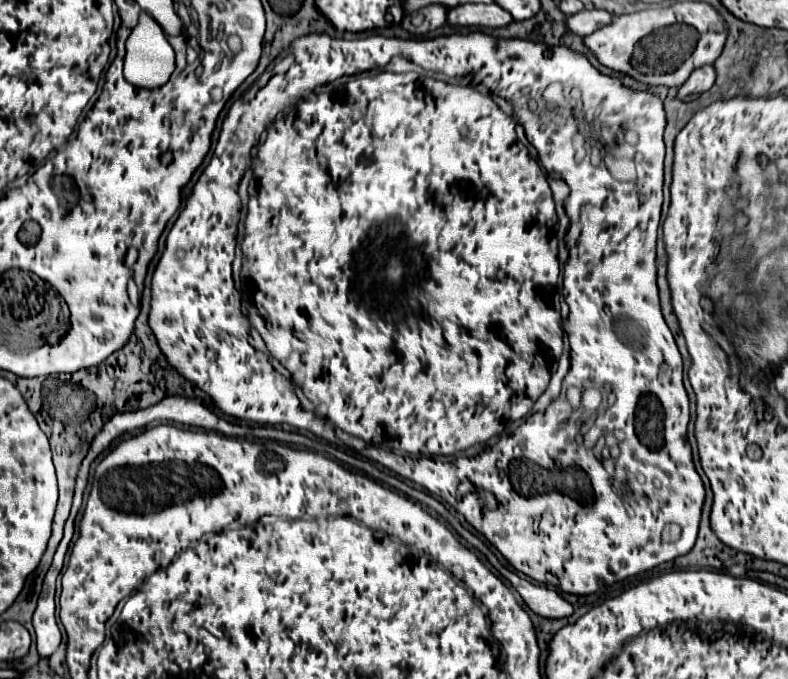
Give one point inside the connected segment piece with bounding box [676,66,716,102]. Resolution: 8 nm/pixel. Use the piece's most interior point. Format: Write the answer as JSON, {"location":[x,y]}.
{"location":[701,79]}

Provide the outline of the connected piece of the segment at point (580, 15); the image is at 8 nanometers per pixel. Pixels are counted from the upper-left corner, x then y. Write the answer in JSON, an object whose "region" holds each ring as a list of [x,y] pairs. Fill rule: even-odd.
{"region":[[[582,10],[576,12],[572,16],[566,16],[566,30],[576,34],[576,36],[586,36],[598,28],[602,28],[602,24],[610,24],[612,16],[608,12],[600,12],[600,10]]]}

